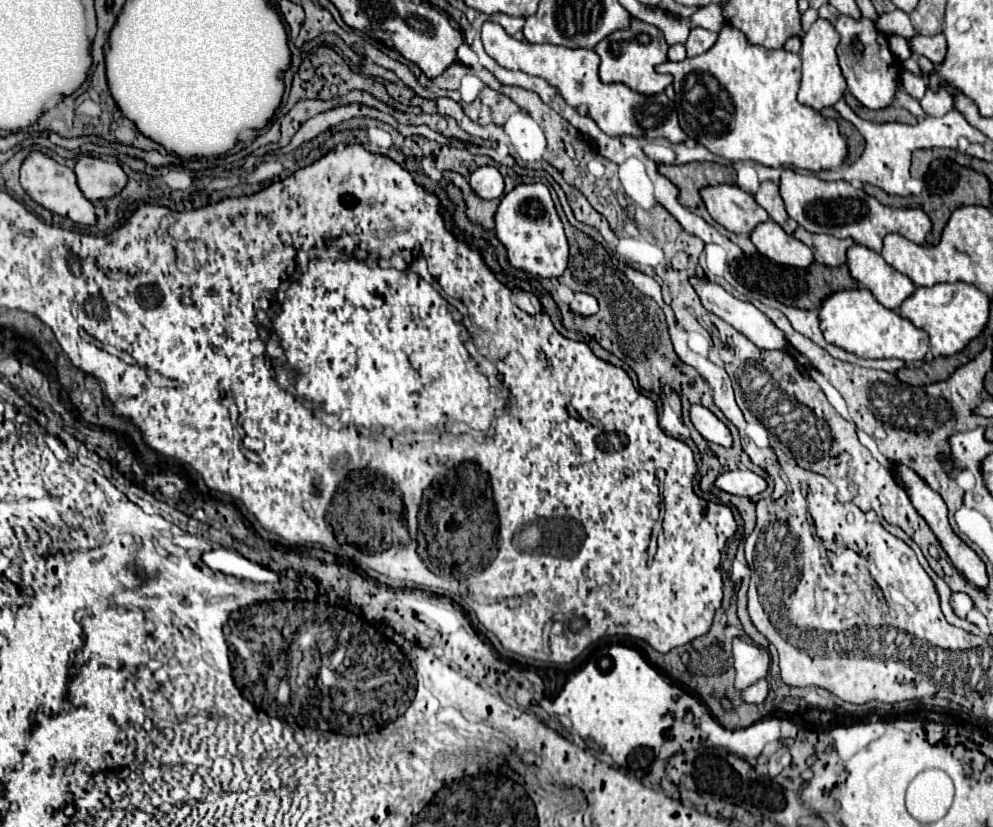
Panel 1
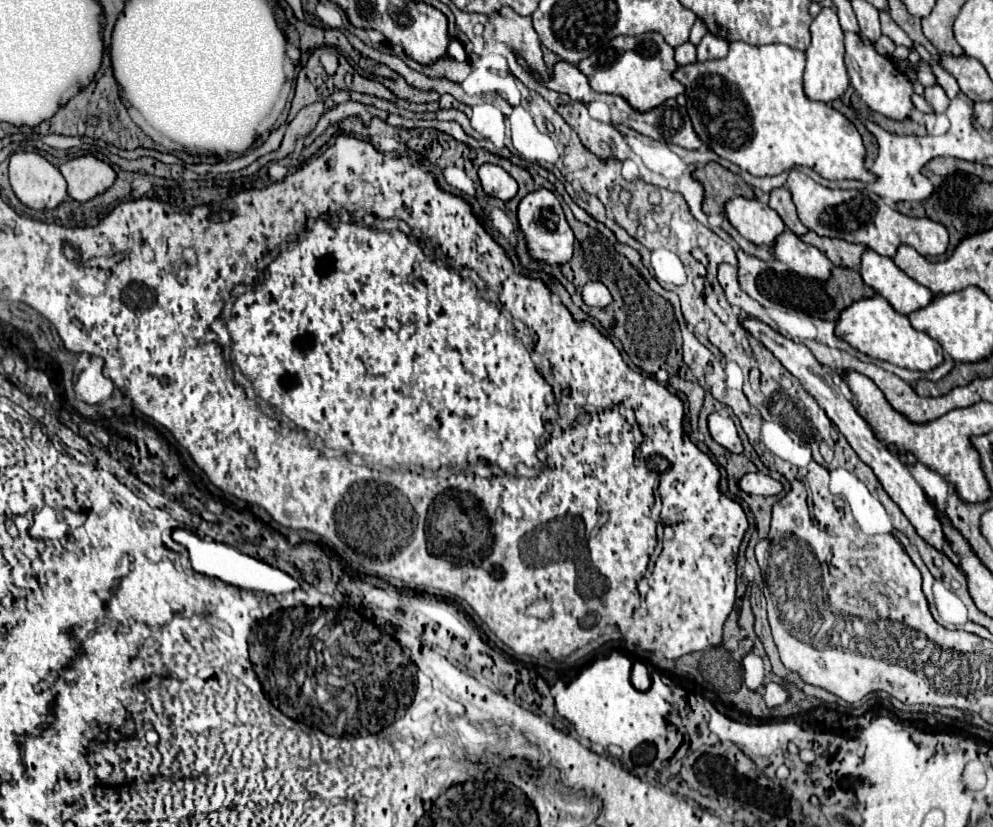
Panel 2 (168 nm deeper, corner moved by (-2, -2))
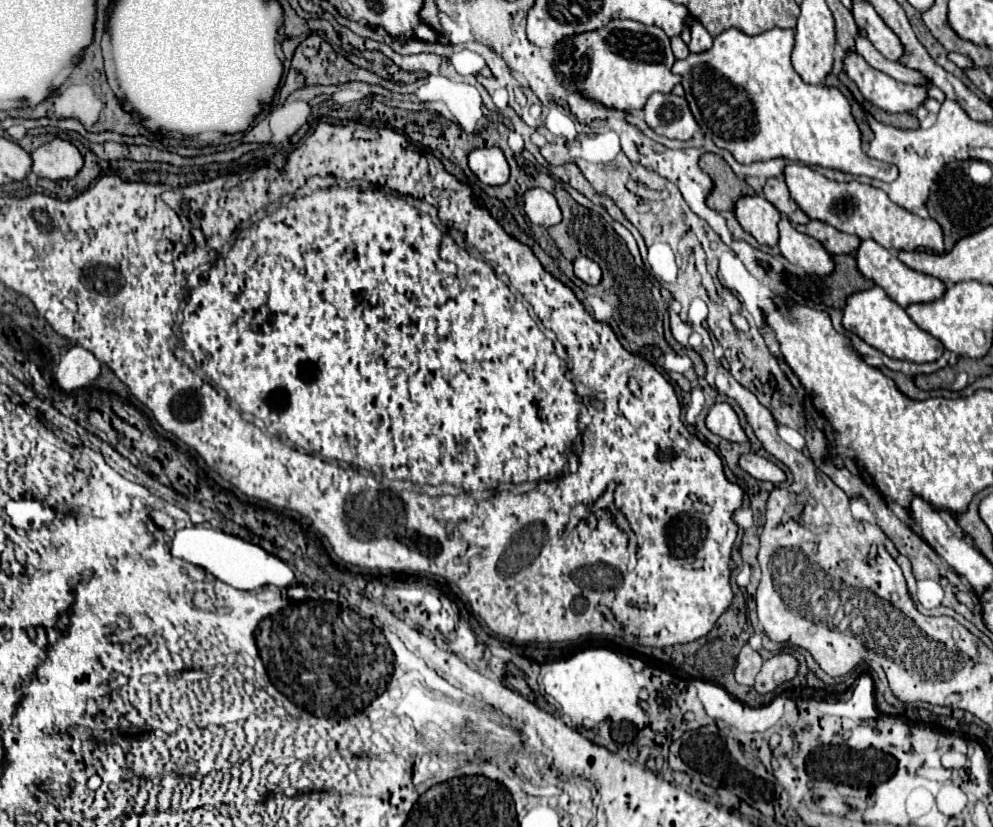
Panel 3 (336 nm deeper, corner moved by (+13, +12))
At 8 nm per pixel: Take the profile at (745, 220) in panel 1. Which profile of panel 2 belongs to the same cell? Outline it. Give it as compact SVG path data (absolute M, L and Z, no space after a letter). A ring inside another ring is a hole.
M729 200L725 204L725 216L743 238L757 246L775 246L777 236L785 230L781 216L759 200Z

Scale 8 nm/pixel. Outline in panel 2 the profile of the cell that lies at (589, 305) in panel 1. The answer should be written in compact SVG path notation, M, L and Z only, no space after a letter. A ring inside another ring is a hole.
M597 280L595 282L587 282L583 286L581 294L583 294L583 300L585 300L587 306L597 306L597 308L605 308L613 300L609 290L607 290L607 286L603 282L597 282Z

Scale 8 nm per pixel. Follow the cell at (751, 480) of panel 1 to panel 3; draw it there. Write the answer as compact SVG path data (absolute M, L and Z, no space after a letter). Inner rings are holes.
M754 452L740 456L738 464L744 472L748 472L756 480L768 480L768 482L774 482L774 484L780 484L780 482L786 480L786 474L774 462L762 458L762 456L756 456Z

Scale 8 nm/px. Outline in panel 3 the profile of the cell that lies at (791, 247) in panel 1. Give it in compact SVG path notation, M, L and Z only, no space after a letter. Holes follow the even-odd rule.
M784 216L780 218L778 232L780 232L778 248L780 248L780 254L786 260L800 266L808 274L826 276L834 270L832 256L824 250L824 246L818 240L814 240L806 234L798 232L796 228L792 228L788 218L784 218Z

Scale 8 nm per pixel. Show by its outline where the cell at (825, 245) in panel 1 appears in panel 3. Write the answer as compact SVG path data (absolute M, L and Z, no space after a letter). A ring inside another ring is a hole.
M810 220L808 224L800 226L796 224L794 226L796 230L800 230L802 234L808 234L812 238L816 238L830 254L852 254L858 244L860 244L860 238L858 236L850 236L850 234L844 234L820 220Z

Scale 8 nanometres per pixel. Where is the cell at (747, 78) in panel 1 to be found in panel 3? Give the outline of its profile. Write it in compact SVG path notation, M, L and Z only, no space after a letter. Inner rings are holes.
M772 28L764 34L758 34L758 36L748 36L740 30L724 30L720 36L716 36L714 40L714 46L706 52L700 52L700 54L690 54L688 58L684 60L676 60L674 66L672 66L672 72L674 74L680 74L682 76L682 88L686 92L686 100L688 100L688 106L698 122L698 126L702 128L704 136L708 136L716 146L720 148L726 148L740 164L752 164L752 162L764 162L764 160L772 160L772 158L786 158L786 160L796 160L796 162L804 162L808 166L822 166L822 168L836 168L836 170L842 170L842 172L850 172L850 174L856 174L856 176L870 176L870 178L878 178L878 180L884 180L884 182L892 182L898 172L892 164L886 164L886 162L880 162L880 160L872 160L868 158L862 148L860 148L860 130L852 118L852 112L850 112L850 104L848 100L844 98L844 94L838 90L838 88L828 88L824 84L820 86L810 86L810 84L804 84L802 78L796 74L796 70L792 68L790 64L790 52L794 48L794 30L782 30L782 28Z

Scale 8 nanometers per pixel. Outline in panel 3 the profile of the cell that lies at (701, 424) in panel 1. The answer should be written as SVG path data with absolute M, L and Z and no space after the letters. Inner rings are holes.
M714 404L706 416L706 426L712 434L718 434L730 442L746 442L746 434L740 428L738 416L730 404Z

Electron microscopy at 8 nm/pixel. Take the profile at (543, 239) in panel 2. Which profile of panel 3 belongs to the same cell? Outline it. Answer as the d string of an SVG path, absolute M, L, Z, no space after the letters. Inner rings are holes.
M530 188L524 192L524 212L532 224L538 226L556 226L562 220L556 198L544 188Z

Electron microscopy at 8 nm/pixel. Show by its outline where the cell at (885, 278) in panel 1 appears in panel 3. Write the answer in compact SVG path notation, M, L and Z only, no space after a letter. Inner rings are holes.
M862 240L858 250L856 250L856 264L858 264L858 270L868 278L868 280L874 280L874 284L878 284L880 288L886 290L886 294L898 302L902 308L906 308L908 304L914 304L914 302L932 302L932 300L938 300L946 286L944 282L940 282L938 278L934 276L928 276L928 274L922 274L922 272L916 272L912 268L908 268L906 264L902 264L894 252L882 248L878 242L874 240Z

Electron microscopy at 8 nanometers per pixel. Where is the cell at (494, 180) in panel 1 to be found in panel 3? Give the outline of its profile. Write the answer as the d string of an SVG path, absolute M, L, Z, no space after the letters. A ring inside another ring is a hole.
M478 148L468 154L470 170L478 176L482 184L500 186L508 180L510 168L500 148Z

